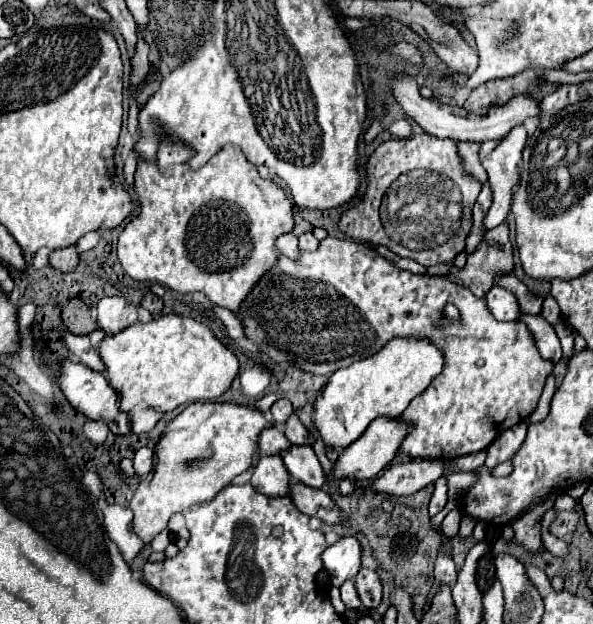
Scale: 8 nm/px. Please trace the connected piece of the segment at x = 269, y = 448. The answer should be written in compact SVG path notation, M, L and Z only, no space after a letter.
M271 427L271 429L263 431L259 441L261 441L259 443L259 455L279 455L279 453L283 453L291 447L285 433L279 431L277 427Z

